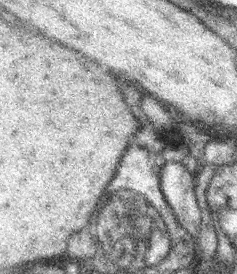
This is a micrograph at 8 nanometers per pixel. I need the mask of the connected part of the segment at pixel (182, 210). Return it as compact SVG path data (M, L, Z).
M168 162L162 175L162 186L179 222L198 241L203 233L203 211L195 191L196 176L183 162Z

